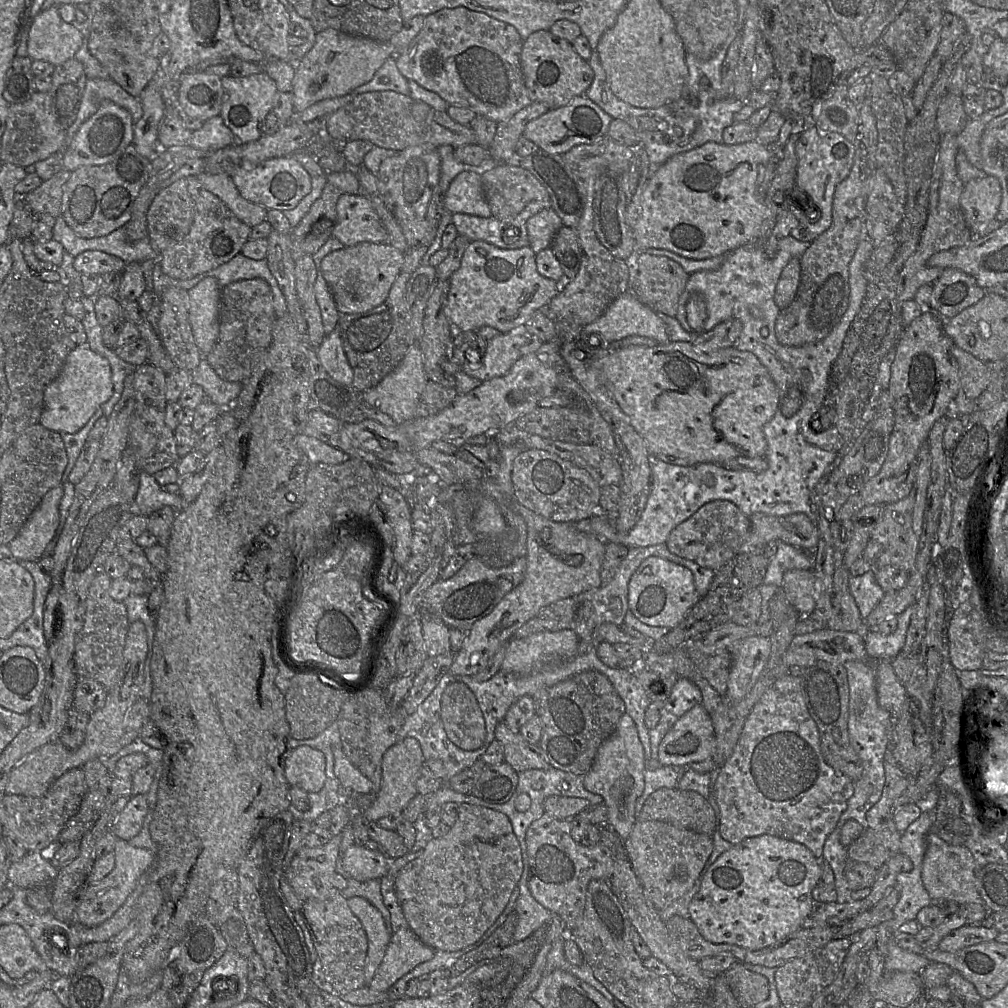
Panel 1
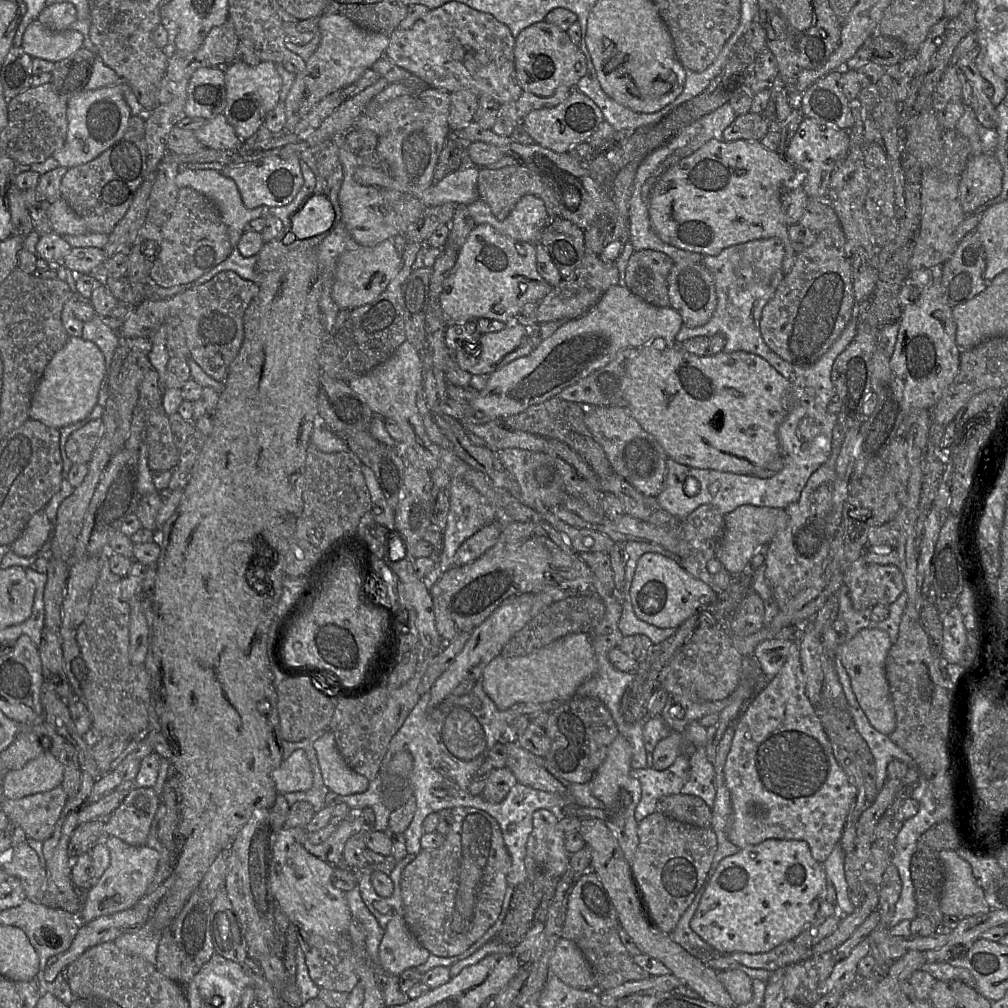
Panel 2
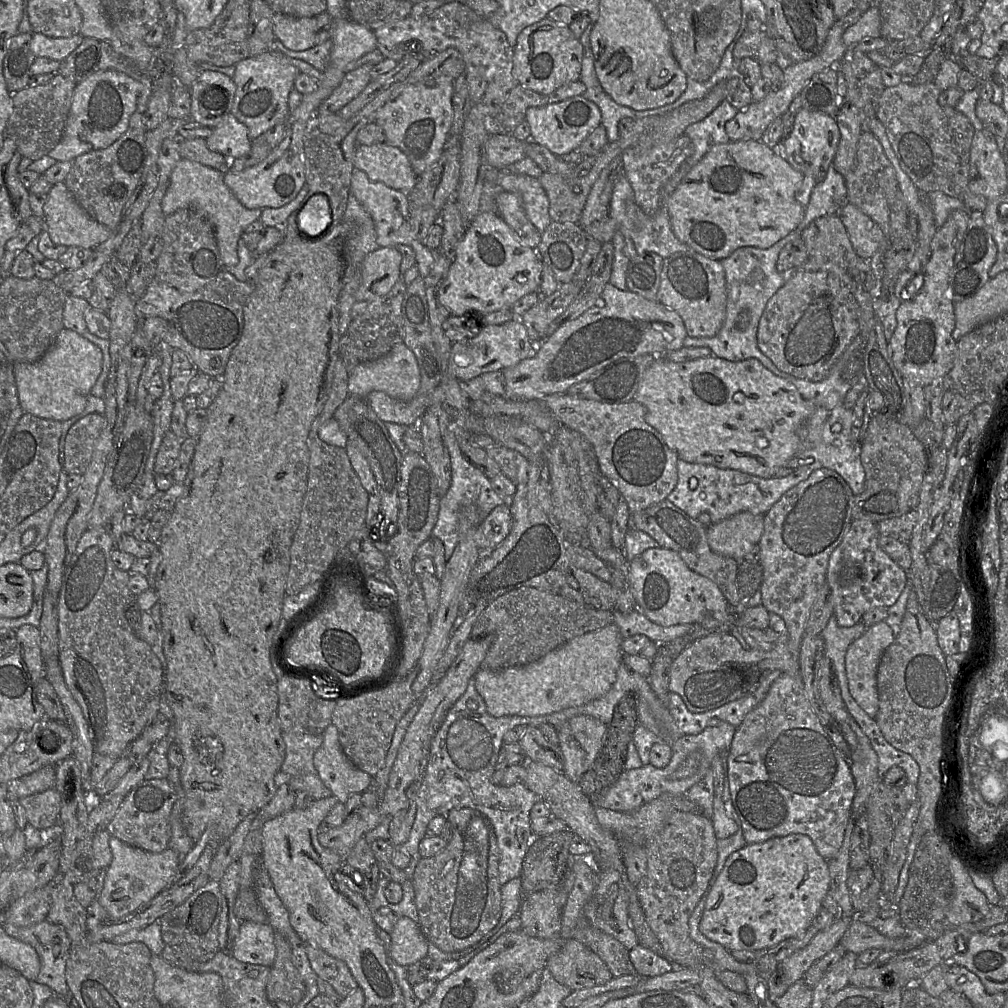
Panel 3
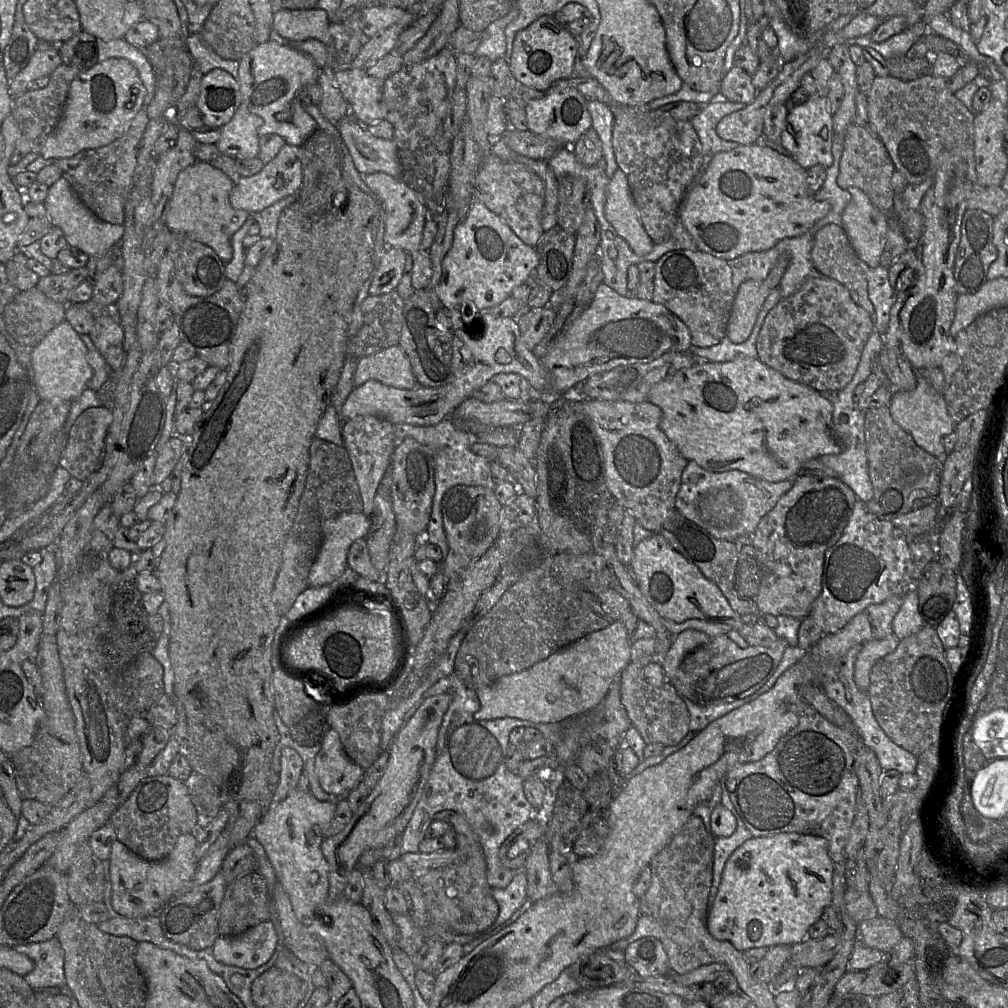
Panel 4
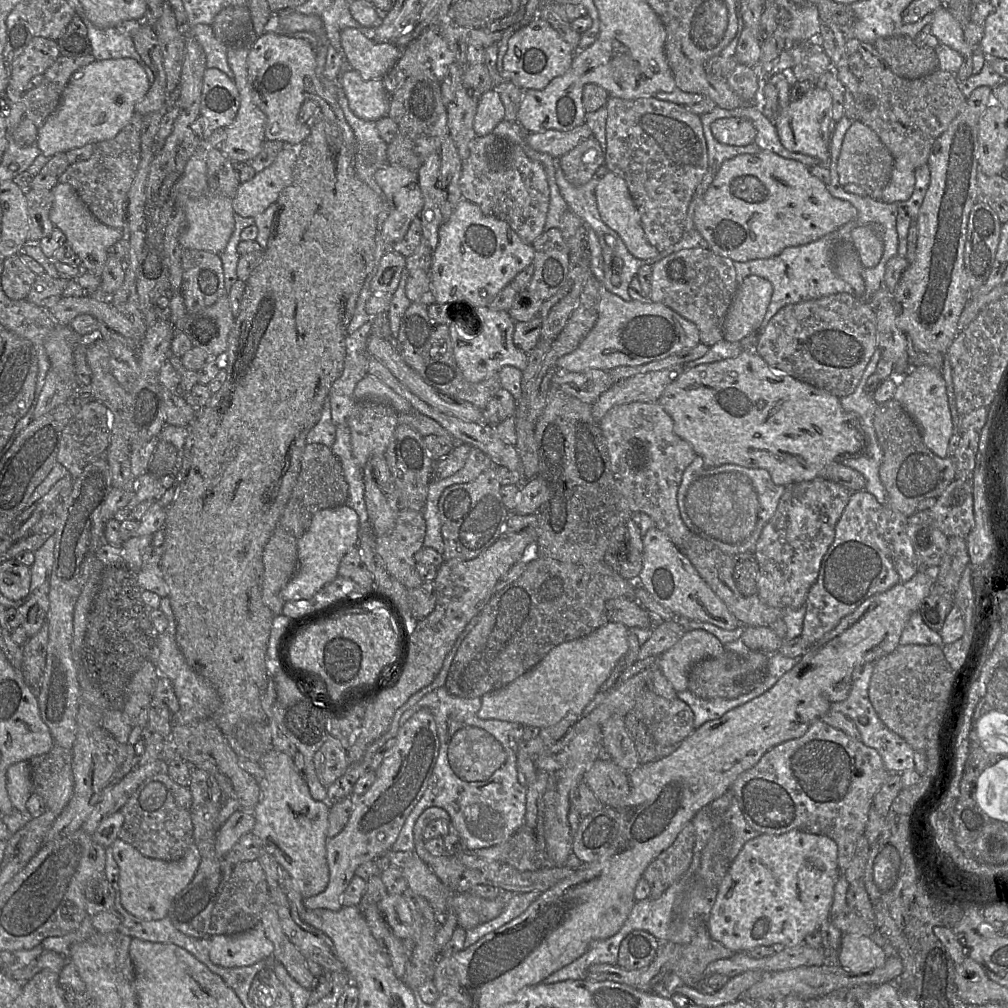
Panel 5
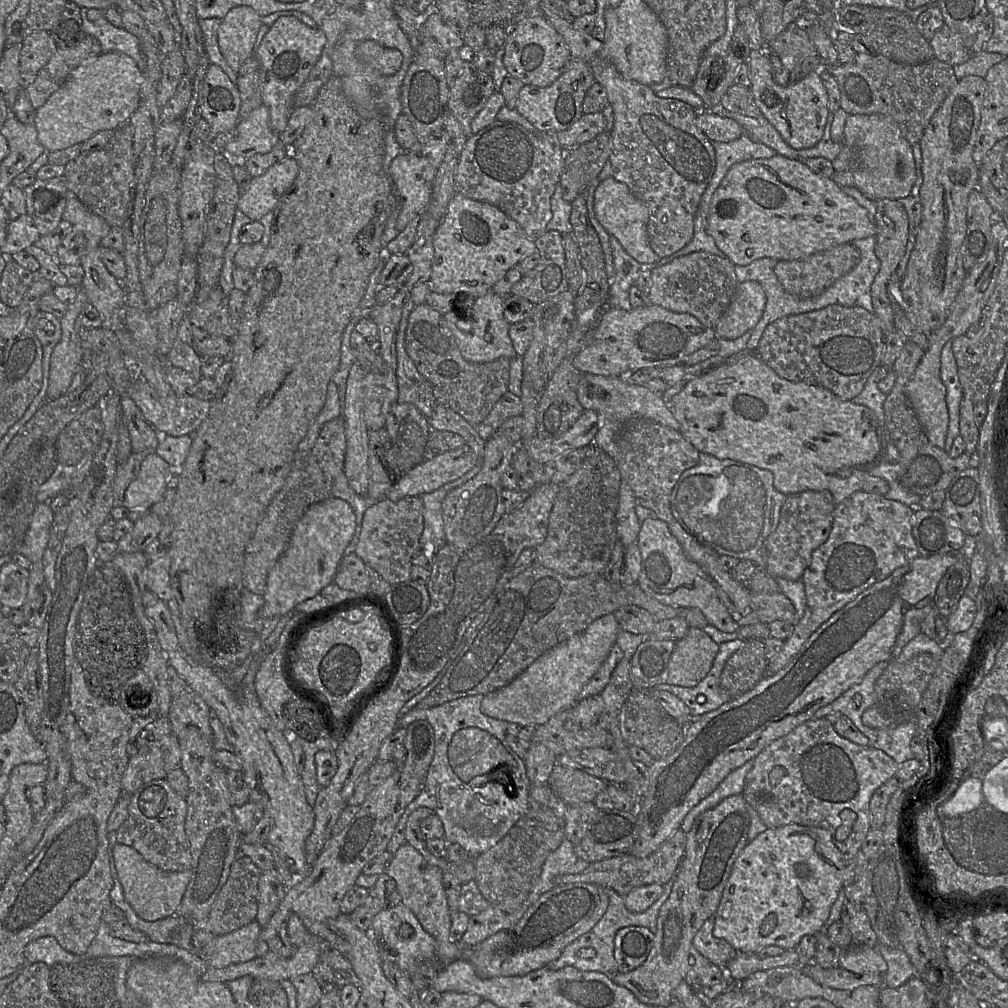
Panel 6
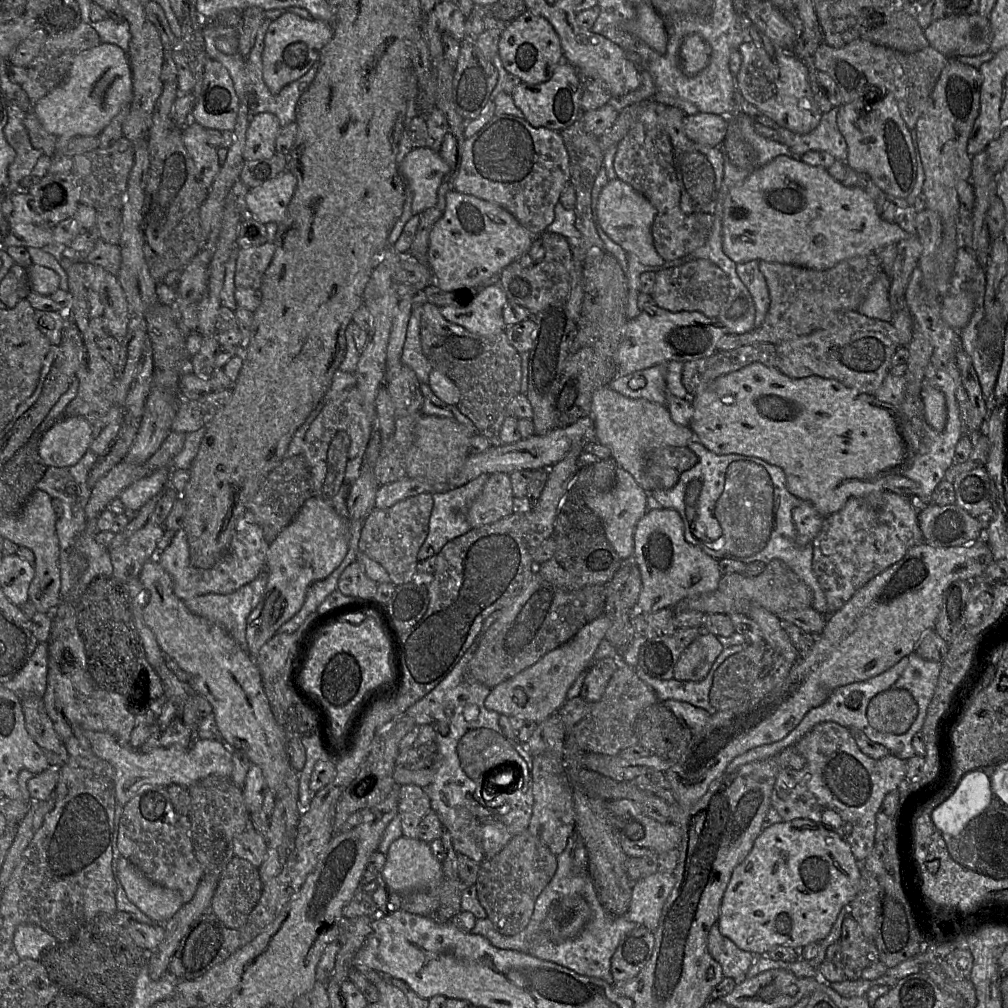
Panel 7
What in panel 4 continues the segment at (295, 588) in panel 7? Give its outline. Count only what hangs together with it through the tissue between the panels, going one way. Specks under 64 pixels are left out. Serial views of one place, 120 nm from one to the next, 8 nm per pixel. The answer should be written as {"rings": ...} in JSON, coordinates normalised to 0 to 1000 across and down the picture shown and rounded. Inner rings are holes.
{"rings":[[[339,509],[323,516],[319,521],[318,542],[307,566],[306,580],[315,582],[327,579],[335,574],[345,562],[344,550],[347,542],[353,536],[363,534],[367,522],[367,514],[360,509]]]}

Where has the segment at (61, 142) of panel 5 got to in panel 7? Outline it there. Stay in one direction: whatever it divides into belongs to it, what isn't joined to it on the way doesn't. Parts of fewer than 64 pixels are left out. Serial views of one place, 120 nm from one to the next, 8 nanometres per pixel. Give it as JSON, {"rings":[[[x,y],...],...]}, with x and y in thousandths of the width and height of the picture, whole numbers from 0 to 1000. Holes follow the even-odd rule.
{"rings":[[[100,43],[72,60],[63,80],[34,103],[43,127],[57,135],[98,135],[132,98],[132,77],[126,53],[115,44]]]}

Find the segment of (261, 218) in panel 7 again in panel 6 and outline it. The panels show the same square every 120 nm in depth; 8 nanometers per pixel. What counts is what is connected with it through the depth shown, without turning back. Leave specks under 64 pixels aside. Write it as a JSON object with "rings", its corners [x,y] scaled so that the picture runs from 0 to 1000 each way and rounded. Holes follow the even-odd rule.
{"rings":[[[289,153],[270,164],[261,174],[249,178],[238,193],[235,206],[251,219],[271,209],[279,195],[290,186],[296,162]]]}

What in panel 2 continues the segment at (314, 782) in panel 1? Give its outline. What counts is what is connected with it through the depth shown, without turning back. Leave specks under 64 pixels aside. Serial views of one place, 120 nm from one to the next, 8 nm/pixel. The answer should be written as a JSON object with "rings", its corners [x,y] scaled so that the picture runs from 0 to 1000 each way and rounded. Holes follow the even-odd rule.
{"rings":[[[292,745],[271,766],[271,775],[276,787],[301,786],[311,779],[311,767],[303,745]]]}

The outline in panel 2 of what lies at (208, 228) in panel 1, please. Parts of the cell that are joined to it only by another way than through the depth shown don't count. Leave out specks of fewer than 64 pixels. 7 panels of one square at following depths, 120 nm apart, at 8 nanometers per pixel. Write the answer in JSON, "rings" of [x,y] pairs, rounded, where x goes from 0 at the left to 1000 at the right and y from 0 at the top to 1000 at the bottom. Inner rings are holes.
{"rings":[[[188,186],[178,188],[174,206],[160,225],[160,232],[160,247],[149,269],[149,277],[164,286],[195,278],[223,259],[231,248],[214,202]]]}

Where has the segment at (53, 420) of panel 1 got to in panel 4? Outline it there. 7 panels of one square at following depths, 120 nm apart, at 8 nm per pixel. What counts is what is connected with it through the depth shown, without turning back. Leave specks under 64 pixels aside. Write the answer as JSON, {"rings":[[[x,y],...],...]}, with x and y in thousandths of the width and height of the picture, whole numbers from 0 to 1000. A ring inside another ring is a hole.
{"rings":[[[65,317],[34,343],[31,350],[31,377],[40,397],[62,396],[71,399],[76,396],[92,372],[86,351],[87,346],[79,332]]]}

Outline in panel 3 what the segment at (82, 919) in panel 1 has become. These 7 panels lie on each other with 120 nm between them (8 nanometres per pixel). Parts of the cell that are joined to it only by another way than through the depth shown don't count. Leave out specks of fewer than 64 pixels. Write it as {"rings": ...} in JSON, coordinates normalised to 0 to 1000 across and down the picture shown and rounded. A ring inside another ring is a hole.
{"rings":[[[111,829],[108,832],[108,840],[111,853],[103,863],[103,878],[96,892],[110,912],[120,911],[135,904],[180,869],[177,847],[171,841],[167,840],[160,846],[149,846],[130,840]]]}

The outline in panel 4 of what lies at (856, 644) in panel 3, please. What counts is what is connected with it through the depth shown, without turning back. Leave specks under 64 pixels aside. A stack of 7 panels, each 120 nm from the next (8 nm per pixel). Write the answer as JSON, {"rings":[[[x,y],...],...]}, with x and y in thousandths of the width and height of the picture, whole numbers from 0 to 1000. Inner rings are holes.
{"rings":[[[887,628],[871,635],[863,635],[855,639],[847,660],[847,676],[850,682],[861,688],[863,668],[866,661],[877,651],[885,648],[893,635]]]}

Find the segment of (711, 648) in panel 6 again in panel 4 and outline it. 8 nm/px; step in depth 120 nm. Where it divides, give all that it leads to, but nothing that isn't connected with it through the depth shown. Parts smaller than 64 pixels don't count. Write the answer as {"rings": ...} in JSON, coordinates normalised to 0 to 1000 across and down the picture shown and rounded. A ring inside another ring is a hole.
{"rings":[[[682,624],[674,628],[669,633],[660,651],[654,656],[660,667],[661,675],[665,677],[671,670],[679,653],[695,640],[701,638],[704,633],[700,628],[689,624]]]}

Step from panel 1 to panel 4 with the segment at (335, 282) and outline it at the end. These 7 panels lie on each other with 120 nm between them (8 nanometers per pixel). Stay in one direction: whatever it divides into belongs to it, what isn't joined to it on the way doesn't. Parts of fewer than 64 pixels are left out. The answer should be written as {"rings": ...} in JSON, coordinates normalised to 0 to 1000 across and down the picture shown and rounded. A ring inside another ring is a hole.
{"rings":[[[398,246],[383,249],[366,285],[366,293],[379,294],[392,288],[400,272],[402,258],[403,251]]]}

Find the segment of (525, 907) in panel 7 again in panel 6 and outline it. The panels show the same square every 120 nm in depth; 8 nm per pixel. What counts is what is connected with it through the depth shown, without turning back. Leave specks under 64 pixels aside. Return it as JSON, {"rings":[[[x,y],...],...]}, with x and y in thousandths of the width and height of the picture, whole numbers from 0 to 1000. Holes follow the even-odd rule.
{"rings":[[[527,798],[523,807],[490,840],[470,851],[472,875],[487,899],[502,906],[513,903],[523,892],[544,848],[562,831],[561,813],[550,804]]]}

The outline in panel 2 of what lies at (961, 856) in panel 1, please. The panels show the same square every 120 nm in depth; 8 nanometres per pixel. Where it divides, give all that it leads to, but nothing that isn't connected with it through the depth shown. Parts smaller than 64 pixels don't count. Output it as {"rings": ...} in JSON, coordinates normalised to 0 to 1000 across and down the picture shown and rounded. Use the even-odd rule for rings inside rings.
{"rings":[[[935,843],[932,851],[937,861],[933,887],[935,907],[955,912],[980,906],[976,883],[970,879],[962,857],[945,843]]]}

